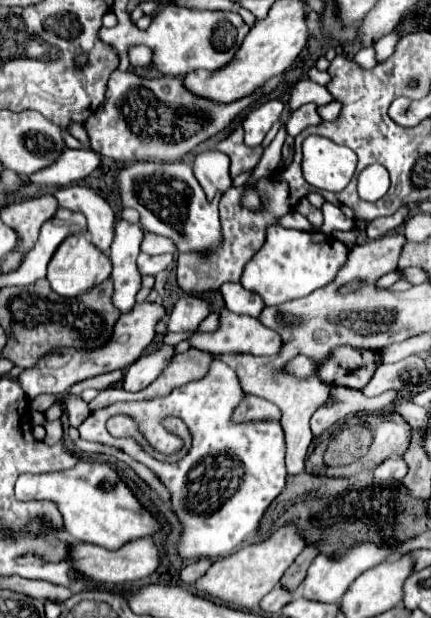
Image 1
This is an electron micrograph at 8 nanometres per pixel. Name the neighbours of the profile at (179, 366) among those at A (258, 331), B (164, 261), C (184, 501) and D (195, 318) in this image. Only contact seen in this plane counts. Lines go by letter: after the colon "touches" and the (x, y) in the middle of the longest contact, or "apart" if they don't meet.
A: touches (204, 351)
B: apart
C: touches (185, 384)
D: apart

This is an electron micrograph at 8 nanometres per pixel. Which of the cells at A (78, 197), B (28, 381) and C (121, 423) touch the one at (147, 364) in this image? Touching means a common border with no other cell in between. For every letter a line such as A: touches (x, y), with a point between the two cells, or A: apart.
A: apart
B: touches (136, 359)
C: apart

